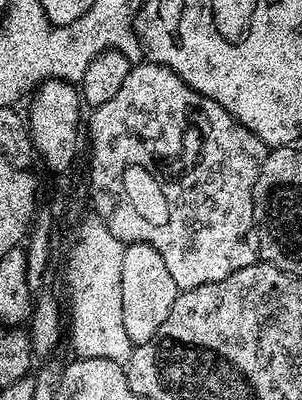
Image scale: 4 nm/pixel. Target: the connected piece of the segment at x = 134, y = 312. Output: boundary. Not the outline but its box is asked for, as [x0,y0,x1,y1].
[120,243,178,344]

